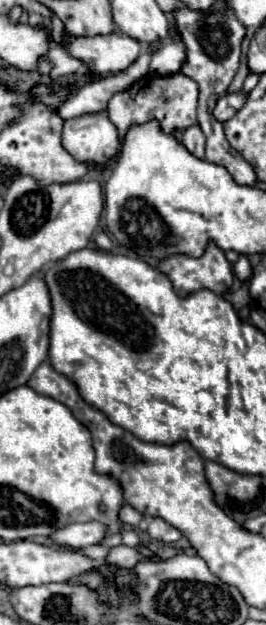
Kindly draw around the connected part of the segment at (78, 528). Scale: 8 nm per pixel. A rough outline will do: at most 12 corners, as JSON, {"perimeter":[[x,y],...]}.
{"perimeter":[[101,522],[69,524],[49,534],[65,548],[99,544],[105,538]]}

